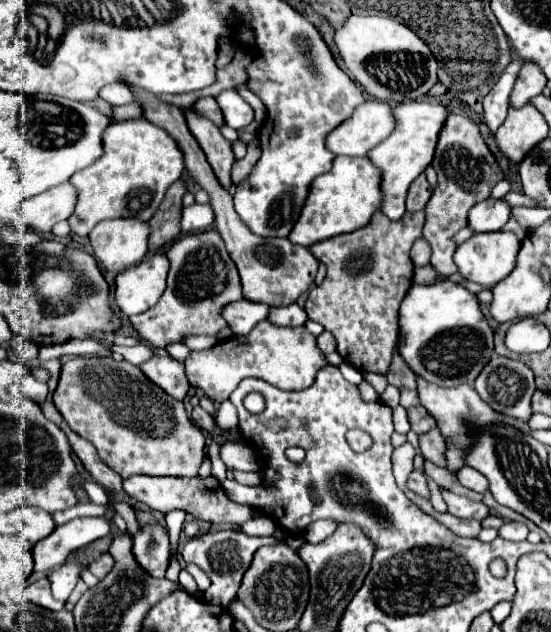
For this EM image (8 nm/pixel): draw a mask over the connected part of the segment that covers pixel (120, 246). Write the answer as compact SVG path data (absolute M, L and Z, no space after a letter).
M137 218L105 220L91 230L89 242L99 264L107 270L125 270L147 254L149 222Z

